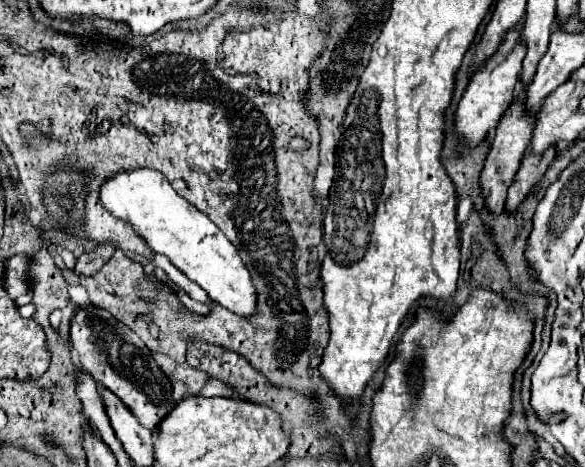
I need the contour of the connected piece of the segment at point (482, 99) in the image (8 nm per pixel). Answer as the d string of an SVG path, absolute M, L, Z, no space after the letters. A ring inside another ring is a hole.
M519 20L501 40L497 52L485 62L481 70L477 70L459 102L457 114L455 114L455 128L457 132L467 140L467 146L479 144L485 134L495 128L497 120L501 120L505 108L513 102L513 90L519 82L519 72L521 72L521 62L525 58L525 42L521 40L521 30L523 30L523 20Z

